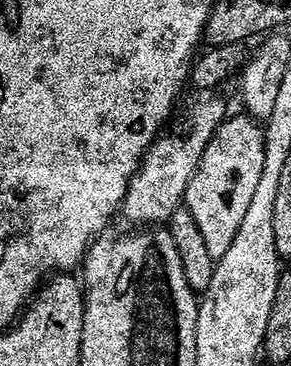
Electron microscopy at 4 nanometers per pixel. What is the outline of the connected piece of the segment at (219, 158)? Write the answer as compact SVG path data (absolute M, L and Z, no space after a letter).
M244 112L226 117L206 144L201 162L185 190L183 205L194 216L194 224L198 224L198 232L202 232L212 258L221 258L237 235L262 176L263 160L264 126Z

